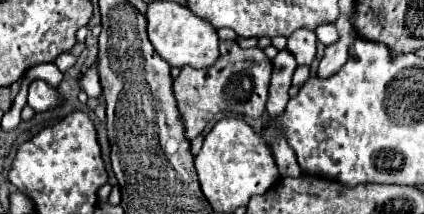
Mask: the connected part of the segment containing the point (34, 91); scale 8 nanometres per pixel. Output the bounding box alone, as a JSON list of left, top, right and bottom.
[28,79,58,113]

